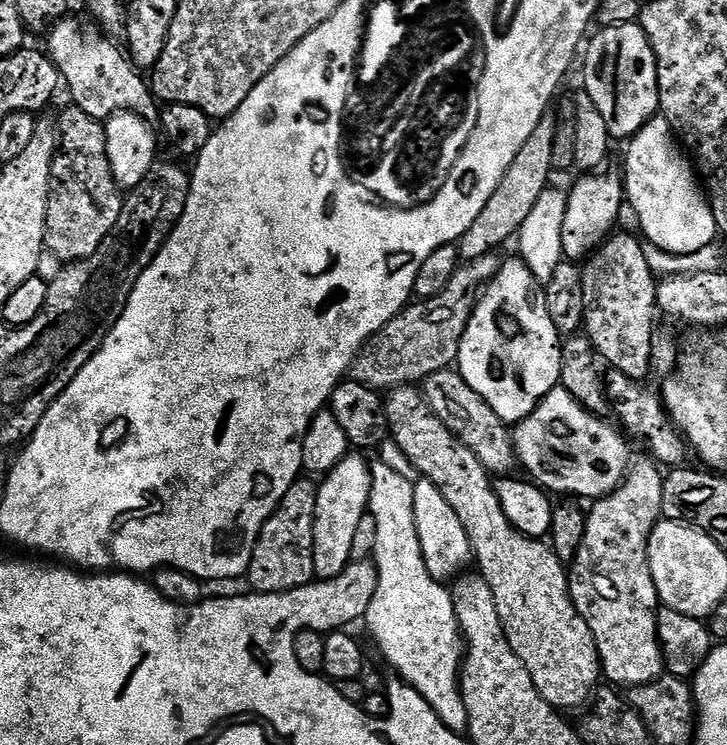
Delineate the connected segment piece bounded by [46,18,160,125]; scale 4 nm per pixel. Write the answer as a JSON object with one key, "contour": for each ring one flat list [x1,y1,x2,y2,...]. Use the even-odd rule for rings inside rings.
{"contour":[[72,19,61,20,46,36,47,55,60,71,66,88,68,84,68,92,72,95,71,103,90,114,90,118,101,122,107,122,119,112,133,112,134,115,141,116,147,124,155,125,160,118,160,108,149,81,140,77,143,75,137,71,132,61,121,49,119,52,112,45,115,43,99,27,91,23,79,24]]}

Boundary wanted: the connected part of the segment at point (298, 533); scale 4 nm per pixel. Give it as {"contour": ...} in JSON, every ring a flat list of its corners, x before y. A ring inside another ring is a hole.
{"contour":[[301,478,286,490,280,505,264,523,256,539,250,558,246,581,253,593,289,592,298,586,313,583,314,570,314,514,316,513,315,483]]}

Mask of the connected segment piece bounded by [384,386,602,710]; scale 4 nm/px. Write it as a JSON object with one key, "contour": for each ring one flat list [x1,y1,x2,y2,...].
{"contour":[[419,387,391,389,387,393,384,409,388,415,390,438,398,446,402,446,402,452,406,454,406,458,410,458,410,462,414,462,417,473,423,479,434,482,434,486,442,490,442,498,446,498,446,502,454,506,454,514,458,514,458,522,462,522,462,530,466,530,466,538,472,547,475,567,486,578,486,582,490,582,490,590,494,590,494,606,498,606,498,618,502,622,506,638,514,654,522,658,522,666,530,670,530,678,534,678,538,694,542,694,542,698,546,698,546,702,550,702,554,709,583,709,583,704,588,699,588,703,593,699,601,683,602,665,594,634,590,634,590,626,586,626,586,620,571,600,568,589,569,569,554,554,551,543,524,536,513,528,510,518,506,518,502,510,502,502,498,502,493,477,482,466,482,462,478,462,474,452,432,413]]}

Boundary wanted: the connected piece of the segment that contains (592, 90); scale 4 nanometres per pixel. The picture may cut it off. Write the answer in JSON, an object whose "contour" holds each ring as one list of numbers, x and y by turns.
{"contour":[[639,23,627,24,626,26,610,26,600,28,597,36,592,41,589,39,588,53,584,56,584,88,583,91,598,106,598,114,606,121,613,138,631,138,636,135,646,122,657,115,660,106,658,94,658,70,654,50,646,38,646,34,640,29]]}

